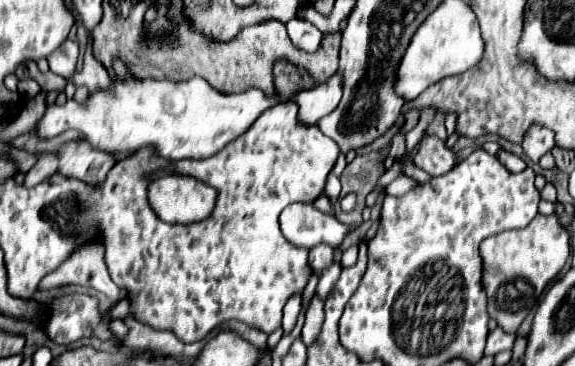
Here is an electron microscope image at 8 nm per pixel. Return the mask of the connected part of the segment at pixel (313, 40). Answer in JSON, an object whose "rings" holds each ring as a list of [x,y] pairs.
{"rings":[[[292,18],[292,22],[286,22],[288,36],[290,40],[304,52],[314,52],[320,46],[322,32],[308,20],[302,18]]]}

